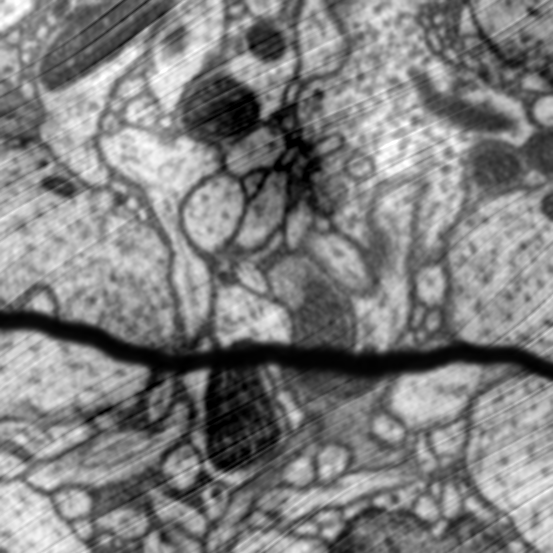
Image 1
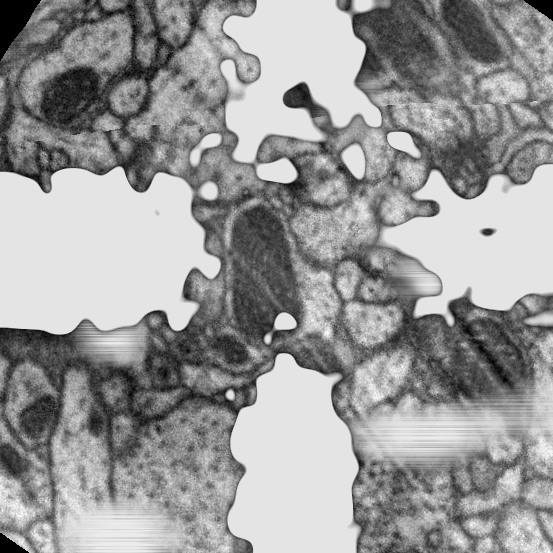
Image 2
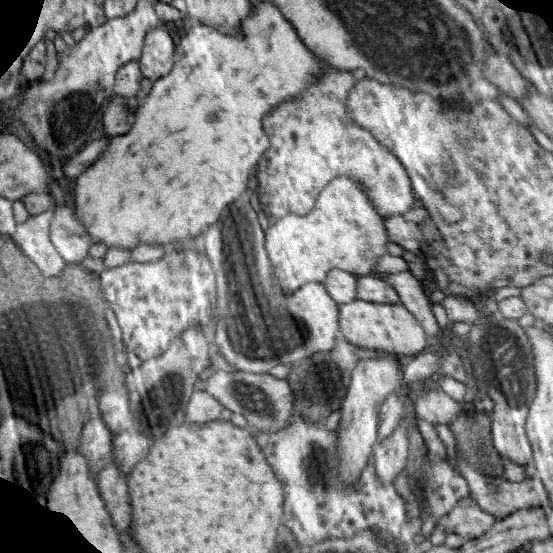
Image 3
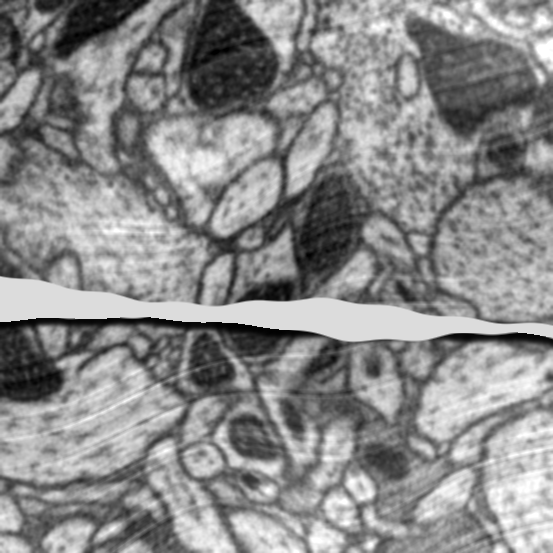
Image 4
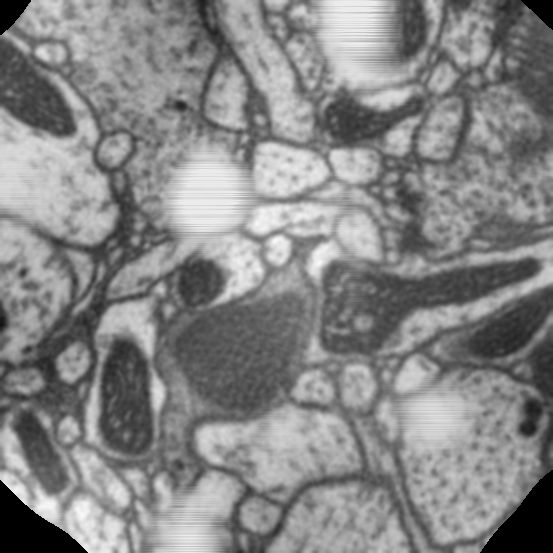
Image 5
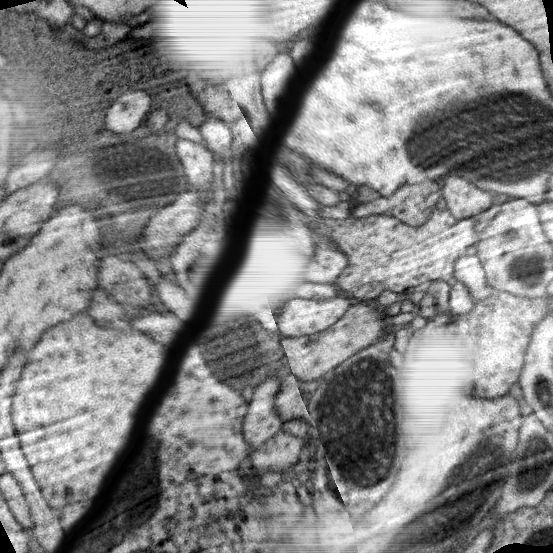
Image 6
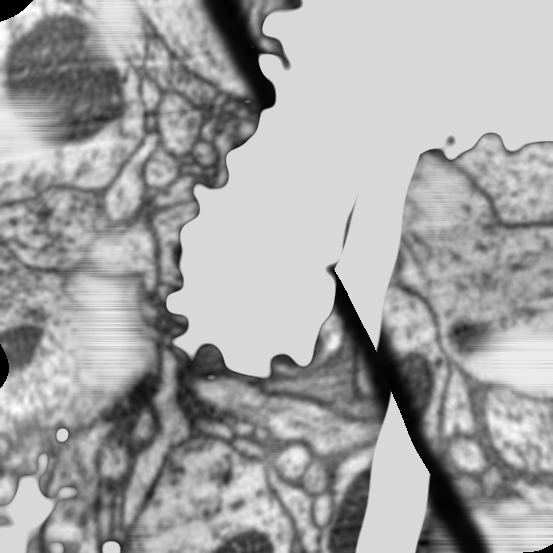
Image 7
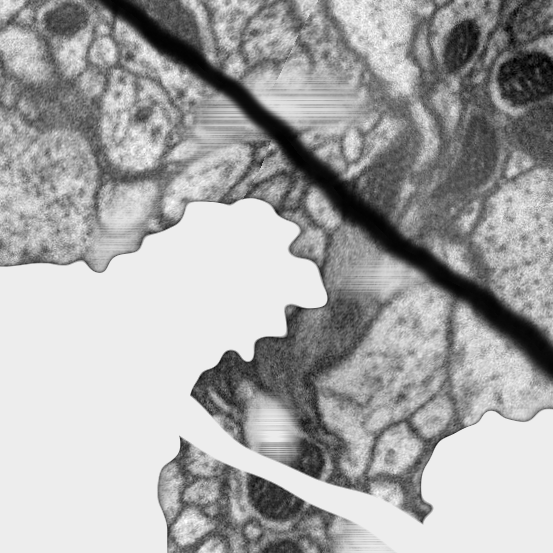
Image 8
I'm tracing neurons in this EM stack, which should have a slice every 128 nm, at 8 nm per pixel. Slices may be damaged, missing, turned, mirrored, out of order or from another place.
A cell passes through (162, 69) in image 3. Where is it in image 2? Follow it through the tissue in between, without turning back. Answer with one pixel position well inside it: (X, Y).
(172, 8)

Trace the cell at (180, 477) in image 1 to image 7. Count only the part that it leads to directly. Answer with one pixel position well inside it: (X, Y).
(293, 460)

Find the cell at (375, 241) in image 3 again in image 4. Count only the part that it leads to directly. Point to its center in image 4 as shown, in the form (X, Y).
(125, 240)

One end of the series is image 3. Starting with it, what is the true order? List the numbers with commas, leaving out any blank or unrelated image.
3, 2, 6, 4, 1, 5, 8, 7

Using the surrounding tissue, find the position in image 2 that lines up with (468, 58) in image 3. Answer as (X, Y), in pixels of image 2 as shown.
(482, 93)

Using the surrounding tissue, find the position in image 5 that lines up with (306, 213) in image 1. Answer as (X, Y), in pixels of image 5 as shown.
(375, 243)

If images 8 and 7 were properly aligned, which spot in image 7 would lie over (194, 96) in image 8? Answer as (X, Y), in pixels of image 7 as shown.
(97, 171)

